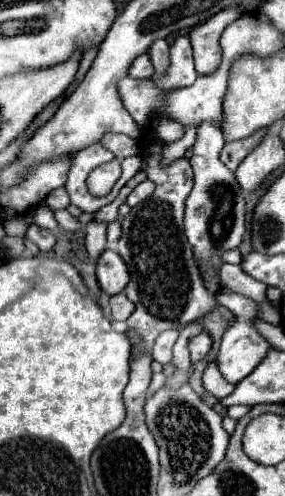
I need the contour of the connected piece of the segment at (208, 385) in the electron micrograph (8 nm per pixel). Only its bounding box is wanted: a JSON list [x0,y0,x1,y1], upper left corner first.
[204,362,234,398]

